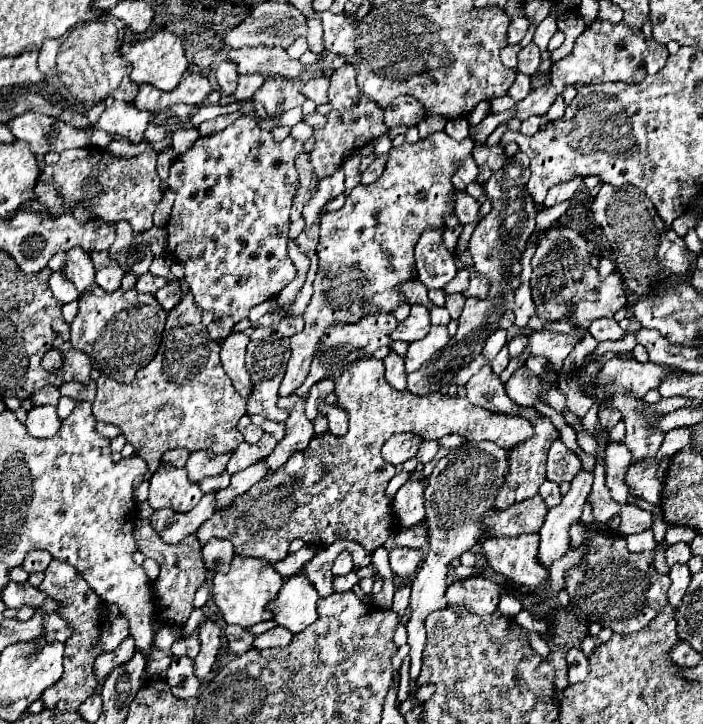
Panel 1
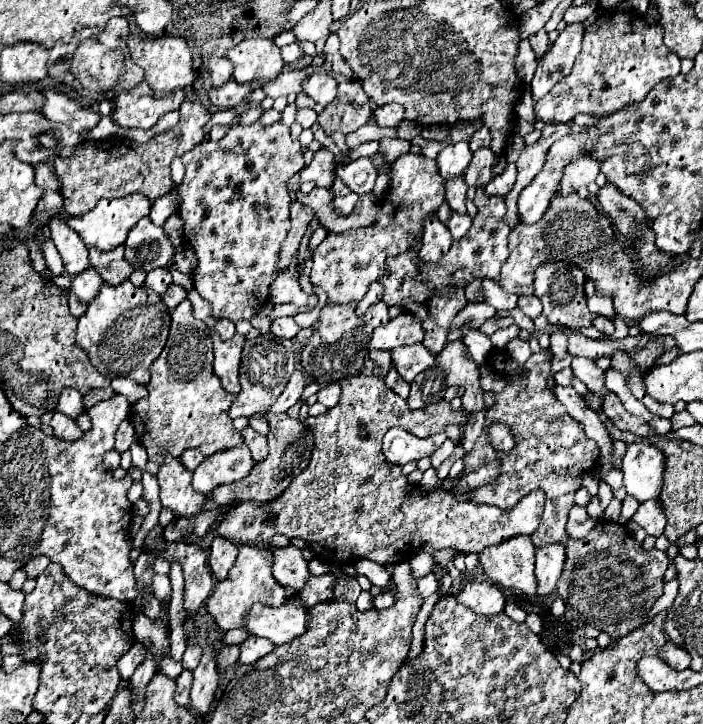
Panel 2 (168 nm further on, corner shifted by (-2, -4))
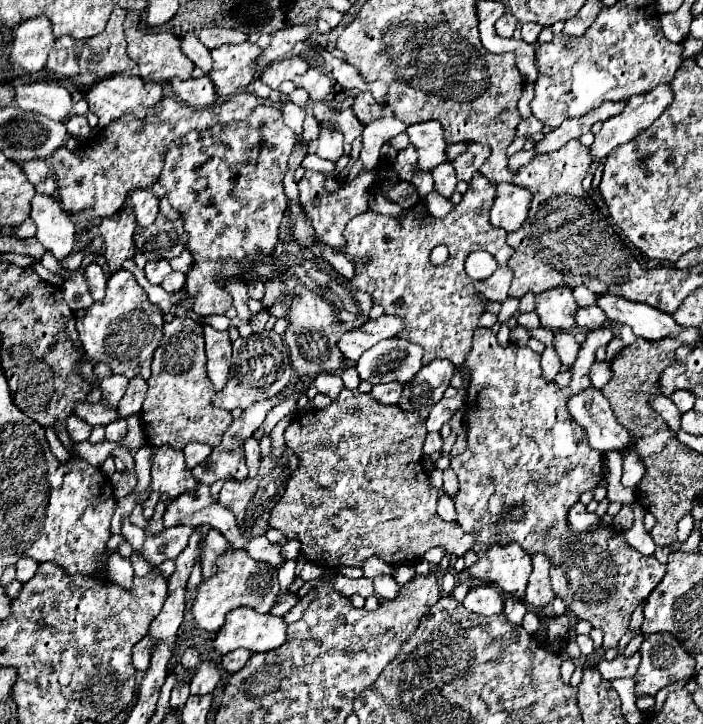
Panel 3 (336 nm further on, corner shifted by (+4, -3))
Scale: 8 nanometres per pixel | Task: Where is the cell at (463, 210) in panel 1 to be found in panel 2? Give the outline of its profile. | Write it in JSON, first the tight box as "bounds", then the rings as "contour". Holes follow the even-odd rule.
{"bounds":[446,176,466,214],"contour":[[[454,176],[446,180],[446,202],[456,214],[466,214],[466,182],[462,176]]]}

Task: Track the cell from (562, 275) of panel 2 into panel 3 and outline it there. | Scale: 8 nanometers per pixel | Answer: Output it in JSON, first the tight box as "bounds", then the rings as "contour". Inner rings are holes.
{"bounds":[536,287,576,331],"contour":[[[570,287],[544,291],[536,295],[536,313],[540,317],[542,327],[572,331],[576,327],[574,311],[576,311],[576,301],[572,297]]]}

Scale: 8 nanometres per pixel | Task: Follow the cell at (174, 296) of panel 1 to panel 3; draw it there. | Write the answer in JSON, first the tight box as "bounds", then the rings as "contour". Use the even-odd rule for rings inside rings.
{"bounds":[160,271,186,293],"contour":[[[174,271],[174,273],[170,273],[160,285],[162,285],[168,293],[174,293],[174,291],[180,291],[180,289],[184,287],[184,283],[186,283],[186,275]]]}

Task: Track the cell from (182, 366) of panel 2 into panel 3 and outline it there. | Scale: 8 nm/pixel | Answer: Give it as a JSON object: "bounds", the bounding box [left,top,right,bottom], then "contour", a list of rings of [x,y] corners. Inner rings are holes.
{"bounds":[140,319,232,449],"contour":[[[172,319],[164,325],[162,341],[154,351],[152,377],[148,379],[146,401],[140,411],[148,443],[152,447],[170,445],[174,449],[184,449],[192,441],[212,447],[220,445],[224,431],[232,423],[232,415],[230,411],[214,409],[210,403],[212,397],[214,387],[206,375],[202,325],[192,319]]]}

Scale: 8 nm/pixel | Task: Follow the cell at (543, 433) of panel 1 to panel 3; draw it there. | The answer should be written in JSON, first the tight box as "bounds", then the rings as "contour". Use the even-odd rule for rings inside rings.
{"bounds":[452,327,666,649],"contour":[[[610,327],[590,331],[580,345],[578,357],[570,369],[572,381],[568,387],[558,387],[554,381],[546,381],[540,371],[540,355],[530,347],[518,347],[516,343],[500,345],[492,329],[476,329],[472,337],[472,351],[466,355],[466,367],[472,371],[466,399],[468,417],[468,449],[452,459],[452,469],[458,475],[460,491],[454,497],[458,525],[464,533],[476,537],[474,551],[484,555],[492,545],[518,543],[528,553],[544,553],[552,561],[552,589],[556,597],[562,597],[566,607],[578,617],[590,621],[592,627],[604,631],[604,649],[618,645],[620,637],[628,631],[634,609],[648,599],[650,591],[662,581],[666,567],[656,557],[646,557],[628,547],[624,539],[608,537],[604,529],[588,531],[584,537],[574,535],[568,529],[568,511],[580,499],[580,493],[590,491],[604,479],[602,453],[592,449],[586,439],[586,431],[566,411],[566,399],[574,391],[590,385],[588,369],[594,363],[598,347],[608,345],[614,331]],[[510,507],[524,507],[524,517],[518,521],[502,521],[502,513]]]}

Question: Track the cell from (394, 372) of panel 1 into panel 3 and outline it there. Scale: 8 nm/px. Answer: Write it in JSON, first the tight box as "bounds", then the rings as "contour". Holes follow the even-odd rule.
{"bounds":[370,383,402,405],"contour":[[[384,383],[384,385],[376,385],[370,395],[374,399],[378,399],[378,403],[396,405],[398,399],[400,399],[400,393],[402,393],[402,385],[400,383]]]}

